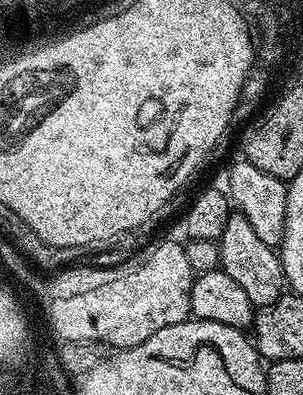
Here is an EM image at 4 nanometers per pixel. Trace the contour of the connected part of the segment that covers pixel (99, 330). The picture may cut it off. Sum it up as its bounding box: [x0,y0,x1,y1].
[50,238,196,349]

